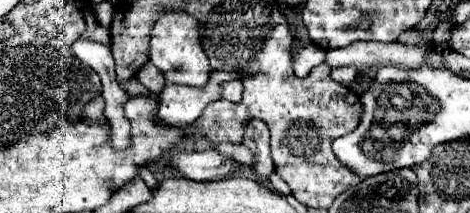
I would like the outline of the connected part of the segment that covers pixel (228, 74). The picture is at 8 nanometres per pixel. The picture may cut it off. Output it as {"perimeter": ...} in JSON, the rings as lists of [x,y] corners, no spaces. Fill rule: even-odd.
{"perimeter":[[[210,71],[210,79],[206,87],[186,87],[186,85],[170,85],[160,93],[158,119],[168,127],[190,127],[204,111],[204,107],[222,97],[222,85],[234,79],[246,79],[248,73],[240,71]]]}

